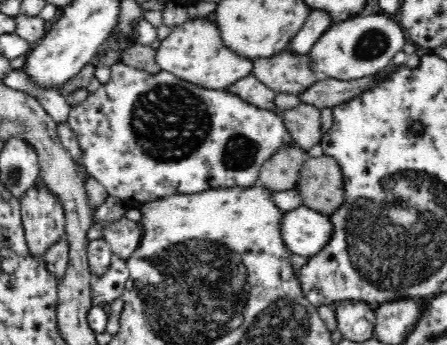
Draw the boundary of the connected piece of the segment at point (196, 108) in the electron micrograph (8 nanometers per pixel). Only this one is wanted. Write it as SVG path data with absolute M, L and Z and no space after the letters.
M116 62L110 66L111 78L107 83L102 84L95 92L89 93L85 101L73 106L68 114L68 123L78 140L82 152L82 166L86 174L98 180L108 192L108 196L117 198L132 198L137 202L151 202L161 200L173 194L195 194L211 189L226 189L235 185L248 187L257 184L258 176L264 162L267 162L279 148L285 144L295 146L295 139L291 138L289 129L284 125L282 115L273 110L260 109L250 102L245 102L240 96L227 90L213 90L203 88L191 82L185 82L182 78L167 71L159 71L151 74L147 71L136 69L123 62Z

